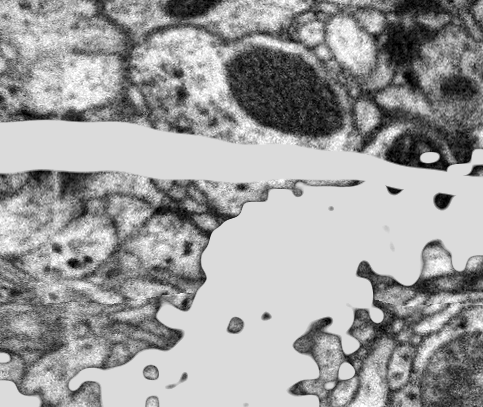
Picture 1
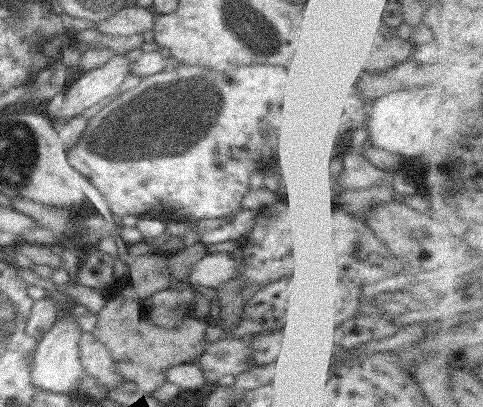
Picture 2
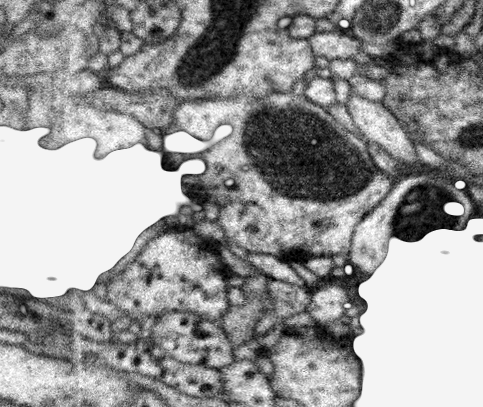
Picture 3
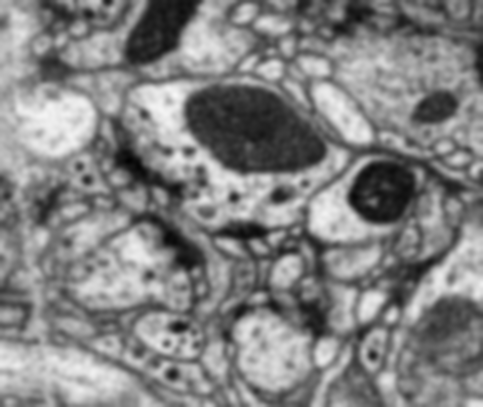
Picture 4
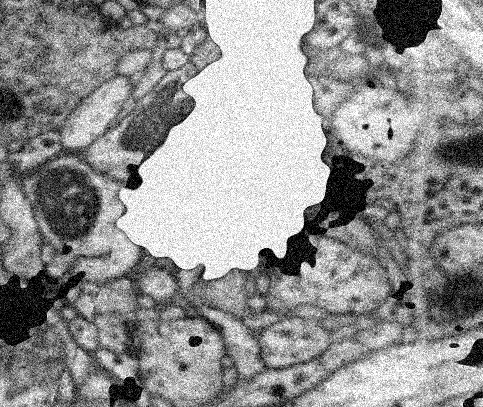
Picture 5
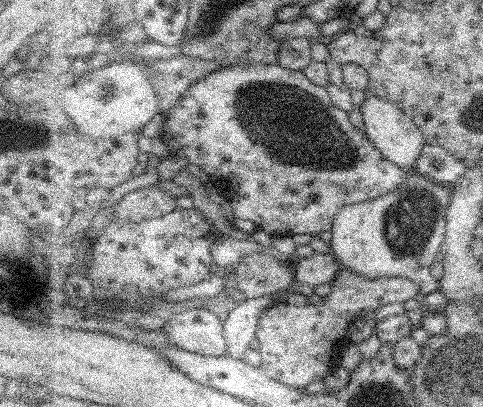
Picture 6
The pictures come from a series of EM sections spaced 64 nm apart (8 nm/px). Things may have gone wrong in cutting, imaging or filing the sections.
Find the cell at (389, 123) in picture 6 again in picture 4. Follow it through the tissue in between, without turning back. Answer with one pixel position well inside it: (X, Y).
(355, 128)

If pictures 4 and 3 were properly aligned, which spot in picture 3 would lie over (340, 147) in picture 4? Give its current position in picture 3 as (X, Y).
(390, 170)

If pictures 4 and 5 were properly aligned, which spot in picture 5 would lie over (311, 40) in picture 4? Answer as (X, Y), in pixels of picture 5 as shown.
(138, 37)

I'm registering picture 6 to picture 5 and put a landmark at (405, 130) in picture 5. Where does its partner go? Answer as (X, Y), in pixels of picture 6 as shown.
(75, 116)

